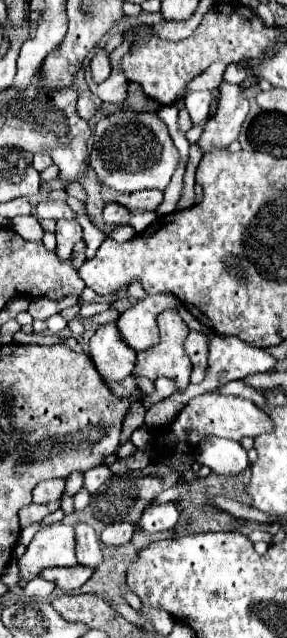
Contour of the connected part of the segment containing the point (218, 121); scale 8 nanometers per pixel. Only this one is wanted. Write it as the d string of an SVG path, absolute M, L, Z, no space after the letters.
M222 83L220 85L220 101L216 113L204 125L204 133L198 139L198 145L204 153L228 147L232 141L238 139L242 123L248 115L248 99L244 89L236 83Z

